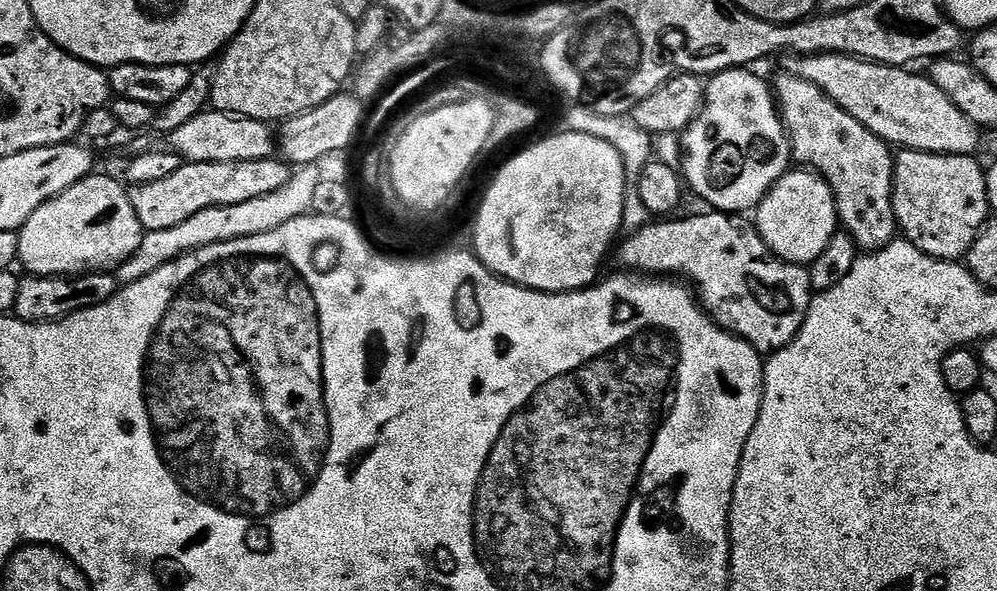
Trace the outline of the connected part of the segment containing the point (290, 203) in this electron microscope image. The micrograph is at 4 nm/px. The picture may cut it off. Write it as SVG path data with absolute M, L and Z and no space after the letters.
M316 166L301 167L297 171L300 173L297 176L296 173L291 175L288 184L282 186L282 190L276 190L274 194L266 194L262 198L250 198L250 202L238 202L234 206L214 206L210 210L198 210L194 218L178 222L178 226L170 226L170 230L145 232L144 237L140 239L138 250L134 250L134 254L130 254L130 258L126 258L115 269L114 275L117 281L121 285L133 284L146 278L146 274L154 274L154 270L198 248L266 234L270 230L286 226L286 222L294 222L294 218L309 215L312 212L314 190L322 179L320 170Z

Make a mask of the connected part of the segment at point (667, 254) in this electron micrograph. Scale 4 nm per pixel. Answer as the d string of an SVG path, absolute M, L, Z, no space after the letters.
M708 210L705 216L676 219L649 222L642 230L631 233L628 241L619 245L620 260L628 267L625 269L636 274L671 274L683 278L698 289L700 306L714 324L725 328L733 336L739 336L761 354L777 352L794 342L798 330L802 330L806 322L806 314L814 299L808 268L802 264L788 264L775 256L761 238L755 223L743 215Z

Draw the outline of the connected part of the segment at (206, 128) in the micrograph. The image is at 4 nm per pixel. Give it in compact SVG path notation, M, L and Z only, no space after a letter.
M205 110L199 112L186 126L167 133L167 147L177 152L181 161L189 164L202 162L254 162L275 157L278 152L278 140L263 120L246 120L233 112Z

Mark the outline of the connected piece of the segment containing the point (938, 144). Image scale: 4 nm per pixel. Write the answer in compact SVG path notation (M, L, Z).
M788 54L783 57L783 60L783 71L821 88L831 100L838 102L838 106L842 106L842 110L846 110L846 114L858 118L858 122L862 122L862 126L866 126L866 130L870 130L875 136L885 140L889 146L913 152L939 152L942 156L972 156L980 148L981 129L972 124L970 118L966 118L966 114L962 114L962 110L958 110L958 106L954 106L954 102L950 102L950 98L946 98L946 94L942 94L942 90L938 90L938 86L934 86L932 79L927 75L919 76L918 73L912 72L916 70L909 70L907 67L891 68L888 64L871 64L868 60L857 60L855 56L839 56L838 54L818 54L817 56L793 56Z

